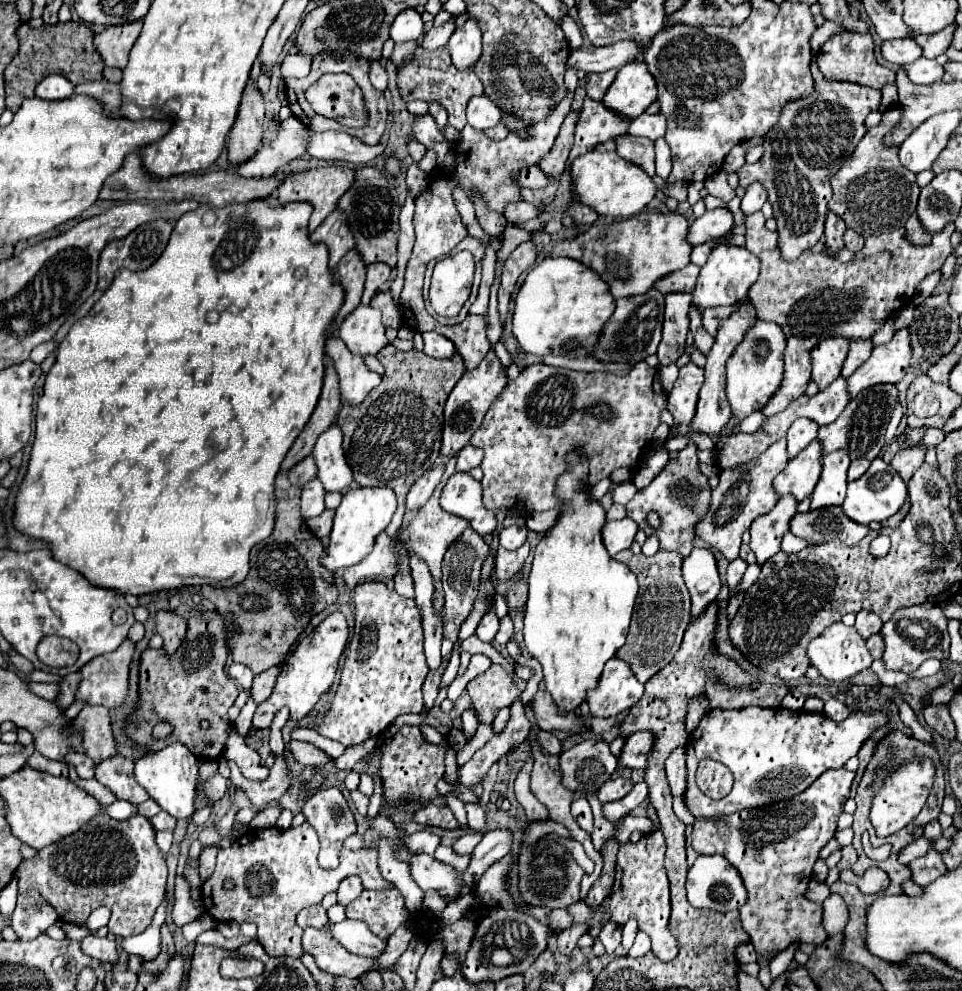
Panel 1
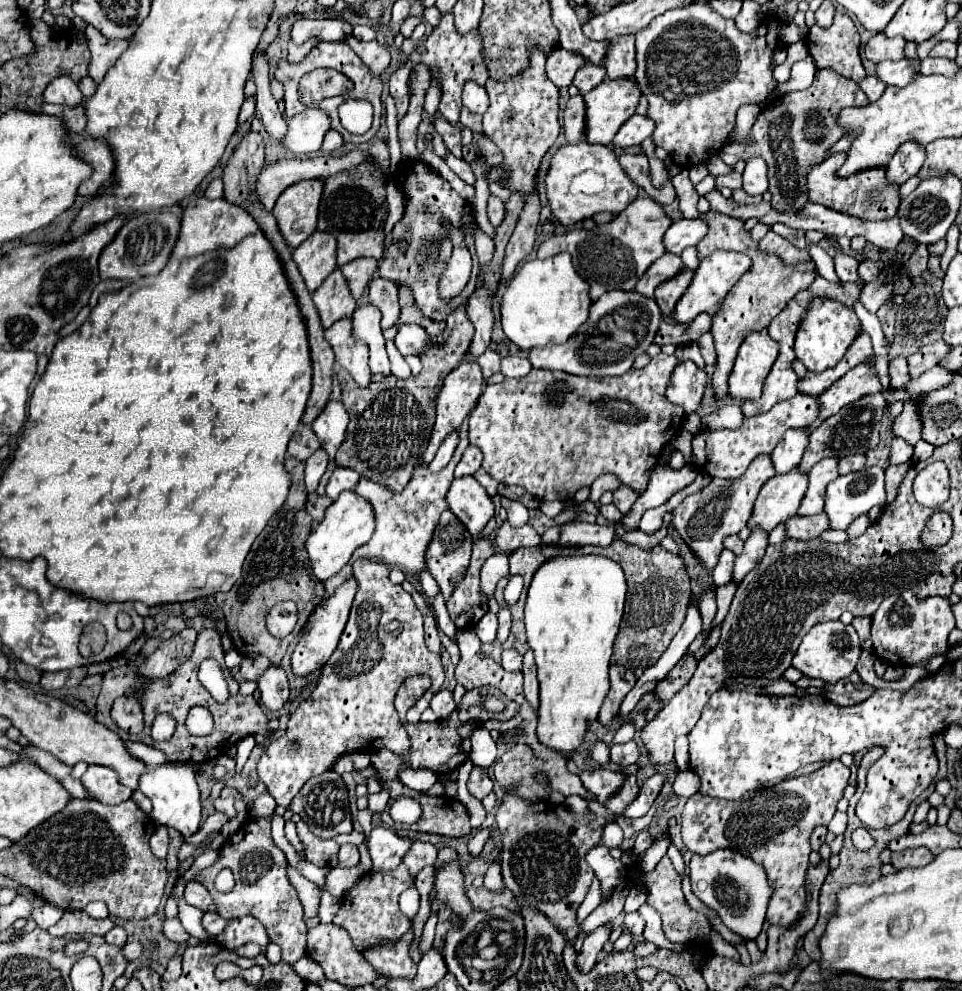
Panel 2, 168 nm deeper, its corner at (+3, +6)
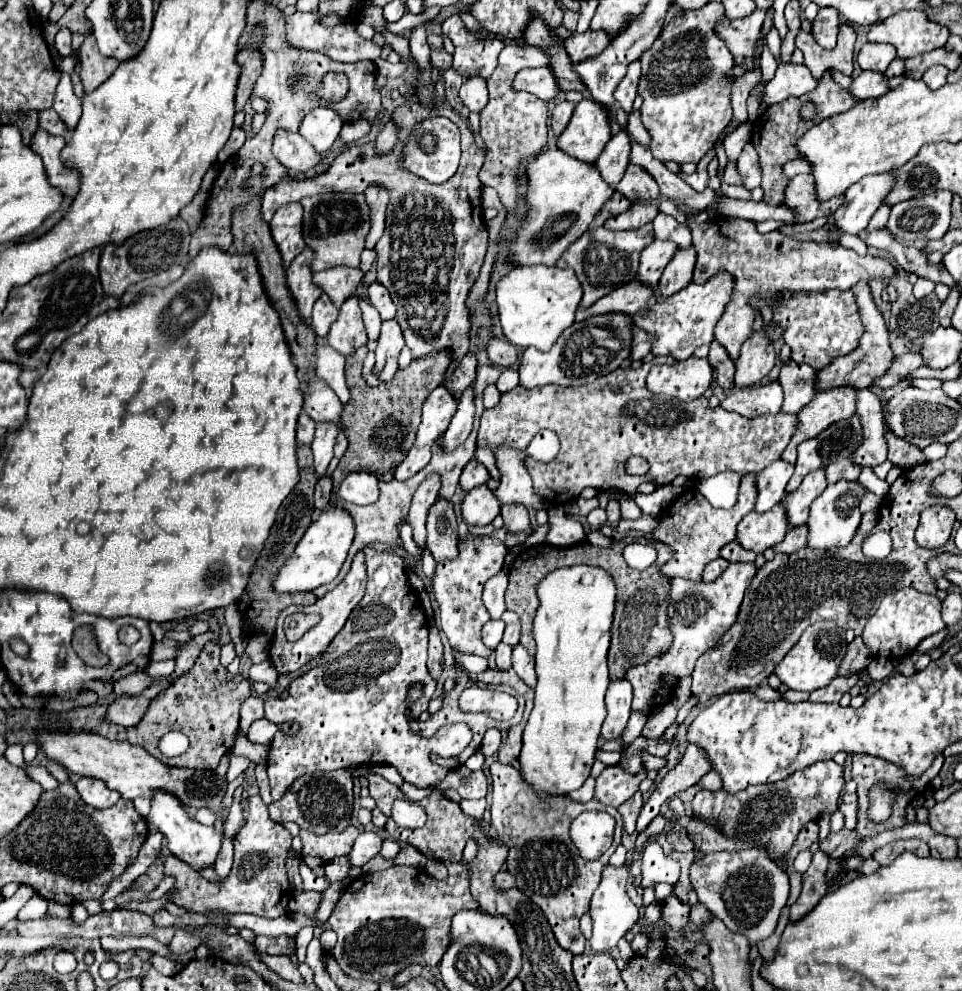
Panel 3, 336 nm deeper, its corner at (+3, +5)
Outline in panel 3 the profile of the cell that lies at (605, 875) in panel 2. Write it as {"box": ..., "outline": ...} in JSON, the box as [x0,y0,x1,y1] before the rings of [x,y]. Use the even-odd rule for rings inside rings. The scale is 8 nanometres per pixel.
{"box":[589,864,640,952],"outline":[[[606,864],[606,870],[602,870],[602,882],[598,884],[598,890],[594,892],[594,898],[590,902],[590,916],[594,922],[592,938],[589,940],[590,947],[594,952],[608,952],[618,944],[620,936],[624,936],[638,920],[640,920],[640,910],[630,898],[626,896],[626,885],[630,874],[626,866],[612,866]]]}

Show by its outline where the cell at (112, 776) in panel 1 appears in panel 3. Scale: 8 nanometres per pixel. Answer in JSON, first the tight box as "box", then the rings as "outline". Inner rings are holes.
{"box":[76,778,120,808],"outline":[[[78,778],[76,790],[80,792],[82,800],[94,808],[110,808],[120,800],[120,794],[110,790],[104,782],[98,782],[98,778]]]}

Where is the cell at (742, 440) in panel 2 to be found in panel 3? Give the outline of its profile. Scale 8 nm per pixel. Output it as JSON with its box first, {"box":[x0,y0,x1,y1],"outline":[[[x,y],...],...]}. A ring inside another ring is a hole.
{"box":[478,356,798,504],"outline":[[[656,356],[654,360],[646,362],[638,370],[614,370],[602,378],[598,378],[592,384],[586,386],[538,386],[538,388],[524,388],[516,386],[510,392],[504,392],[500,396],[500,402],[494,408],[486,408],[480,418],[480,430],[478,430],[478,448],[490,448],[494,454],[500,446],[508,446],[514,450],[526,450],[530,440],[542,430],[548,428],[558,434],[560,438],[560,454],[548,462],[542,464],[530,456],[524,458],[524,466],[528,468],[528,474],[534,482],[534,492],[542,496],[550,504],[564,504],[580,496],[580,492],[586,486],[592,486],[596,490],[622,490],[626,494],[636,494],[638,486],[648,480],[656,480],[658,486],[670,484],[678,474],[684,474],[686,478],[708,478],[718,472],[736,472],[740,476],[750,472],[760,472],[768,464],[774,462],[774,458],[782,456],[782,450],[788,446],[794,430],[798,428],[798,416],[796,414],[762,414],[758,418],[746,418],[740,414],[732,414],[722,410],[722,406],[710,410],[708,400],[698,398],[696,402],[678,402],[668,398],[658,398],[648,392],[646,388],[646,376],[652,364],[674,364],[676,360],[670,356]],[[630,456],[642,456],[648,460],[650,470],[644,476],[632,476],[626,472],[626,460]]]}

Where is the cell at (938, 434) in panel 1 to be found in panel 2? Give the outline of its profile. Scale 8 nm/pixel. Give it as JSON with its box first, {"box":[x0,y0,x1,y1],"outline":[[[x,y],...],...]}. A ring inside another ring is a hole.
{"box":[888,437,914,465],"outline":[[[898,437],[898,439],[892,441],[892,451],[890,451],[888,461],[890,461],[892,465],[906,463],[906,461],[912,457],[912,451],[914,451],[914,449],[910,449],[910,445],[906,445],[906,441]]]}

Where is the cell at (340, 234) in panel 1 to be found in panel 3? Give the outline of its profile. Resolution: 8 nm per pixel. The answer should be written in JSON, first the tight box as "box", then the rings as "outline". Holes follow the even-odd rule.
{"box":[288,248,322,320],"outline":[[[306,248],[288,266],[288,288],[294,296],[294,300],[298,302],[298,310],[304,320],[310,320],[312,306],[318,300],[318,296],[322,294],[322,290],[318,290],[318,286],[312,282],[312,274],[314,274],[310,270],[312,260],[314,260],[314,250]]]}

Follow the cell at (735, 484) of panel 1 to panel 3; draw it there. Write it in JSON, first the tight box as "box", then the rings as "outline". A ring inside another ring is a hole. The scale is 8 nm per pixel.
{"box":[652,474,758,582],"outline":[[[756,474],[742,476],[740,482],[740,498],[738,504],[732,510],[714,508],[700,490],[690,488],[686,490],[678,500],[672,502],[672,506],[660,516],[658,528],[652,532],[652,536],[664,544],[668,544],[674,550],[674,556],[668,564],[662,566],[662,574],[668,578],[686,578],[692,582],[702,582],[702,572],[708,562],[716,560],[720,556],[720,548],[736,538],[736,526],[738,522],[754,510],[754,502],[758,498],[758,486],[754,486]]]}

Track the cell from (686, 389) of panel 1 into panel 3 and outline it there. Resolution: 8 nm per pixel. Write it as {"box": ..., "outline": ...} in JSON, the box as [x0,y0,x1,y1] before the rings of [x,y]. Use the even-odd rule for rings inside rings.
{"box":[646,358,712,402],"outline":[[[688,358],[674,366],[652,366],[646,386],[656,396],[692,402],[710,388],[712,378],[712,368],[706,358]]]}

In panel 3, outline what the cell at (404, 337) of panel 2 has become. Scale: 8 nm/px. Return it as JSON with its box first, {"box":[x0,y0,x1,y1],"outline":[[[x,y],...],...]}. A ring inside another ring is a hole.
{"box":[374,320,404,378],"outline":[[[388,320],[382,322],[382,334],[378,340],[378,348],[376,348],[376,364],[374,364],[374,378],[378,378],[378,372],[384,368],[386,360],[392,356],[398,356],[400,350],[404,348],[404,334],[402,328],[398,326],[398,320]]]}

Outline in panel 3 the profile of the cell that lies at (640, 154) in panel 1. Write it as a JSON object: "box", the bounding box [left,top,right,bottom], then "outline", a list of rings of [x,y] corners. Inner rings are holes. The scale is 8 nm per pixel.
{"box":[616,164,662,200],"outline":[[[630,164],[626,168],[626,172],[616,188],[620,194],[624,194],[630,200],[660,198],[662,196],[654,178],[650,178],[650,174],[646,174],[646,170],[640,170],[640,166],[634,166],[634,164]]]}

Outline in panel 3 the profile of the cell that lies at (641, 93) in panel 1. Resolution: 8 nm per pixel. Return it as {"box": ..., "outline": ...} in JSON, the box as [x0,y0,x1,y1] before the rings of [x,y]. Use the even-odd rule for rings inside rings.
{"box":[558,98,610,162],"outline":[[[584,98],[576,104],[566,134],[558,138],[558,148],[578,160],[596,162],[608,140],[610,118],[606,118],[606,110],[602,110],[598,102]]]}

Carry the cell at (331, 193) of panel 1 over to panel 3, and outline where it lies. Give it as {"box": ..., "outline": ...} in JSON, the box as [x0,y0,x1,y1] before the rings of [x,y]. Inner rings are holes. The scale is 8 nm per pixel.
{"box":[270,202,306,264],"outline":[[[290,202],[290,206],[282,206],[276,210],[274,218],[270,220],[272,238],[284,258],[284,264],[290,262],[306,248],[302,238],[302,204]]]}

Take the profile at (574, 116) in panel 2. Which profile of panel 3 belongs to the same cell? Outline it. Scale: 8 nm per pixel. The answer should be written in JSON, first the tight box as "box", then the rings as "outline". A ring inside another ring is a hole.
{"box":[552,100,574,136],"outline":[[[564,100],[564,102],[556,104],[556,108],[552,112],[552,132],[556,136],[560,136],[566,130],[566,126],[568,126],[568,122],[572,118],[572,112],[574,112],[574,104],[572,102]]]}

